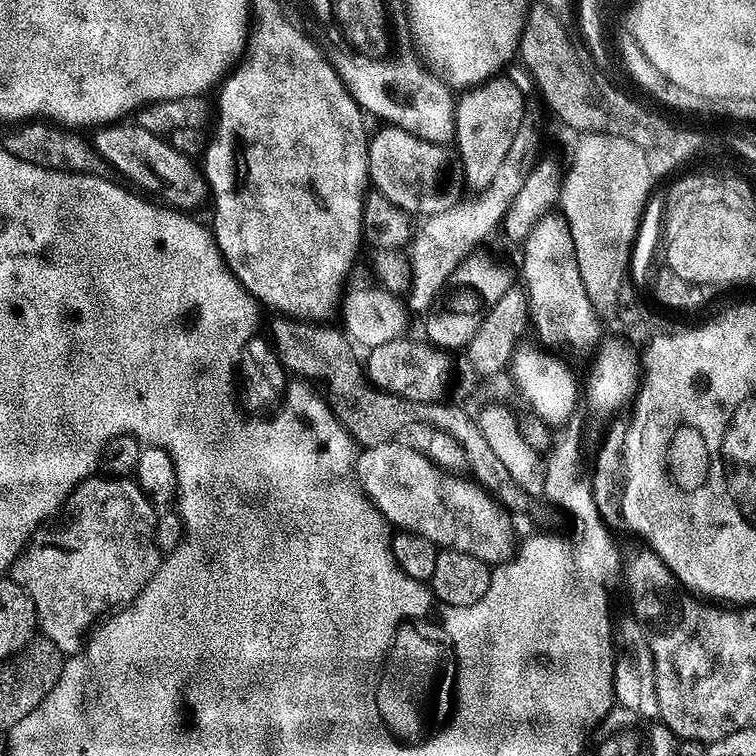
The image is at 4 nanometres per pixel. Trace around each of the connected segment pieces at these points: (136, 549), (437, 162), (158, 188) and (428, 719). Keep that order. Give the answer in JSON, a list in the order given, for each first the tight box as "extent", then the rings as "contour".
[{"extent":[10,474,162,657],"contour":[[[93,474],[65,500],[55,517],[37,528],[20,557],[12,563],[10,578],[34,602],[39,631],[65,657],[77,655],[90,633],[109,614],[132,604],[160,569],[162,551],[156,545],[157,505],[148,499],[135,479]]]},{"extent":[368,126,446,218],"contour":[[[380,126],[368,141],[368,178],[371,187],[390,198],[394,206],[416,218],[432,216],[446,208],[444,202],[445,149],[431,144],[401,128]]]},{"extent":[90,122,206,210],"contour":[[[113,122],[97,127],[93,132],[96,133],[90,136],[90,143],[97,155],[109,169],[113,168],[117,172],[117,177],[125,176],[120,178],[129,185],[137,189],[145,188],[140,190],[153,192],[148,193],[153,197],[161,196],[165,200],[163,203],[172,210],[192,210],[188,208],[198,207],[203,200],[205,203],[206,185],[201,171],[197,165],[196,168],[192,165],[195,163],[189,157],[178,154],[178,150],[171,148],[165,137],[150,134],[150,130],[142,130],[142,126],[134,122]]]},{"extent":[377,626,456,738],"contour":[[[402,626],[399,631],[396,632],[396,641],[394,642],[392,660],[386,669],[386,674],[381,678],[377,685],[377,700],[379,702],[379,710],[385,721],[389,724],[389,727],[395,732],[395,735],[400,738],[424,738],[429,734],[441,729],[448,723],[452,710],[454,707],[454,693],[456,691],[456,661],[450,651],[447,643],[435,640],[432,636],[427,636],[424,630],[421,630],[416,626]]]}]

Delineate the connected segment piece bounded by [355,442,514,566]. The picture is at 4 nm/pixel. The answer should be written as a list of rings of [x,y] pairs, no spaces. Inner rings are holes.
[[[391,442],[380,446],[363,449],[356,458],[356,480],[370,503],[382,513],[393,529],[422,534],[422,538],[430,538],[437,549],[453,548],[462,550],[462,554],[474,554],[474,558],[485,560],[489,566],[503,564],[514,556],[514,540],[512,544],[513,517],[478,484],[464,482],[462,477],[453,476],[437,467],[428,459],[423,451],[411,448],[408,444]]]

